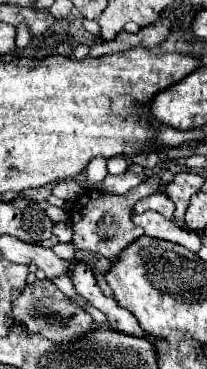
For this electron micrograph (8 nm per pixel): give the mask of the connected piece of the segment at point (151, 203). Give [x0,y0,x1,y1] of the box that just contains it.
[135,193,175,219]

